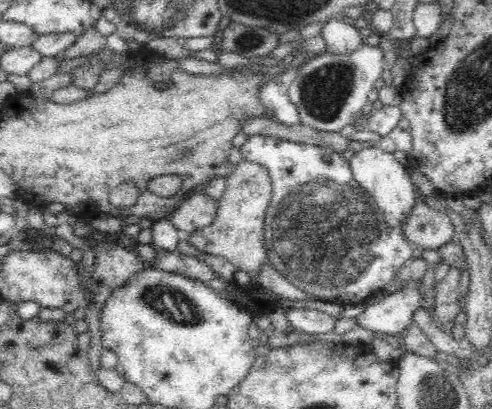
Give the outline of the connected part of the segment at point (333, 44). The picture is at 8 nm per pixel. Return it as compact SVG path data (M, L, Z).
M335 17L324 22L319 34L324 38L328 53L346 55L362 44L358 31L354 25L343 22L341 17Z

